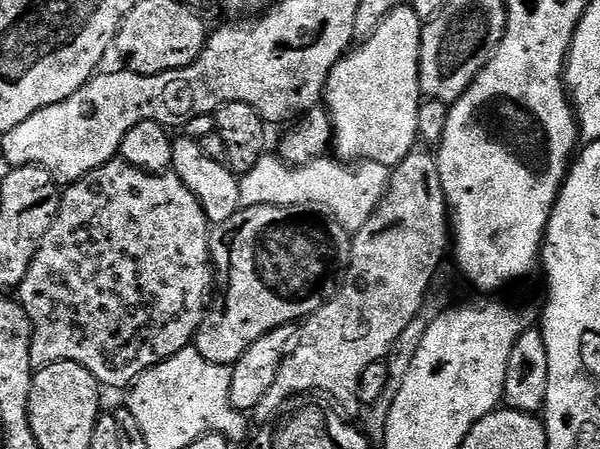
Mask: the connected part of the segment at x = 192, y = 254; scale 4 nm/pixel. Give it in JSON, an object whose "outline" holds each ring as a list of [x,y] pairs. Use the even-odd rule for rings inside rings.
{"outline":[[[115,158],[104,166],[92,170],[84,178],[80,178],[75,184],[69,185],[63,191],[62,205],[36,254],[32,258],[32,266],[28,266],[28,274],[24,282],[16,289],[16,299],[28,314],[28,318],[34,327],[32,334],[32,366],[37,370],[44,366],[52,366],[61,360],[71,360],[84,370],[88,370],[97,379],[103,389],[122,388],[129,389],[144,370],[155,368],[160,362],[164,362],[173,356],[182,356],[186,349],[191,347],[198,327],[202,324],[202,317],[208,311],[206,295],[210,292],[210,234],[212,225],[207,220],[196,194],[180,182],[180,178],[173,171],[145,172],[128,161]]]}

